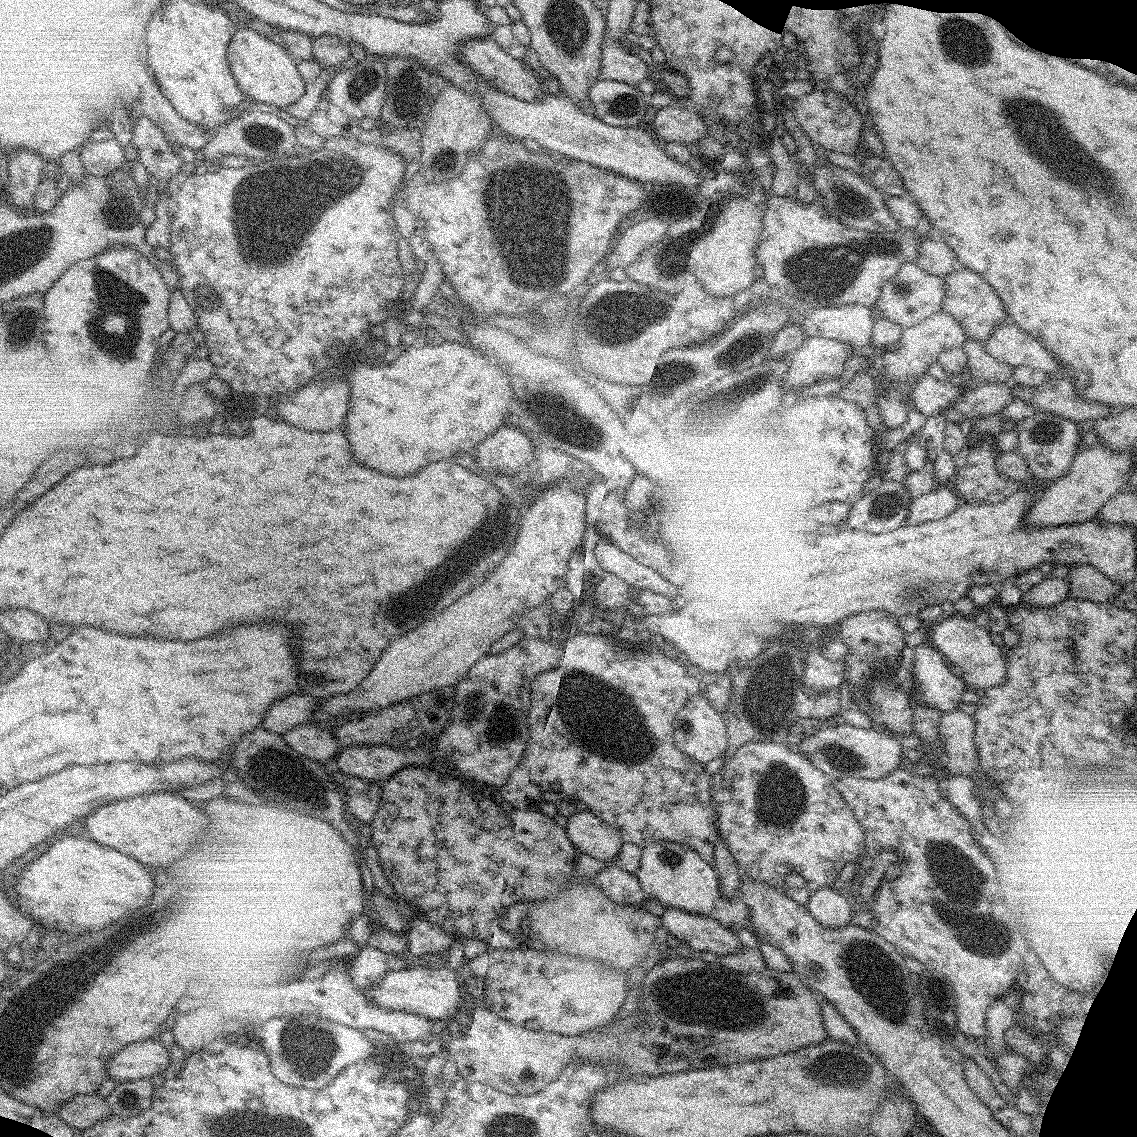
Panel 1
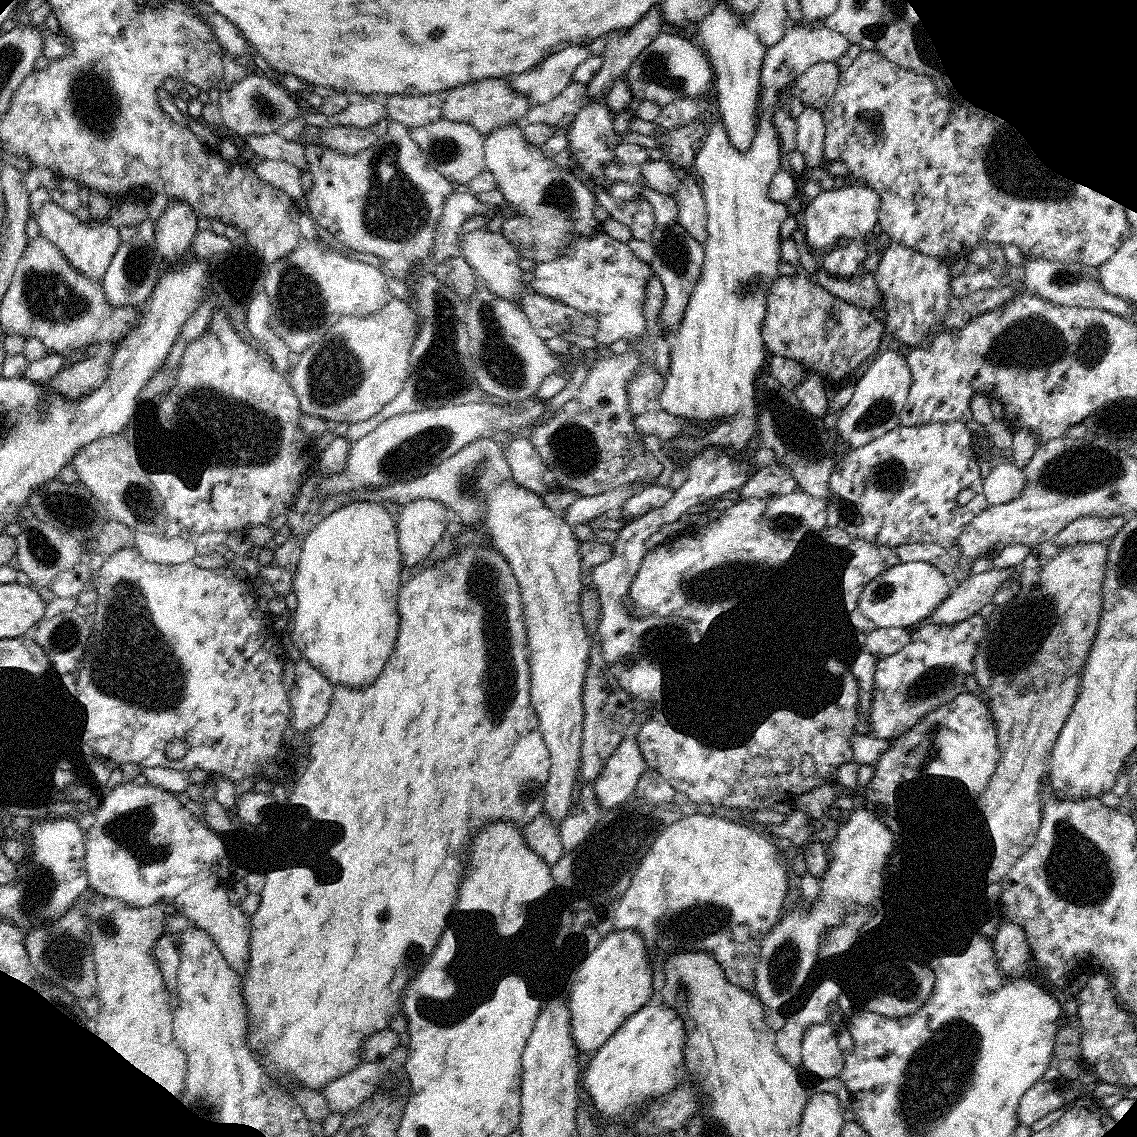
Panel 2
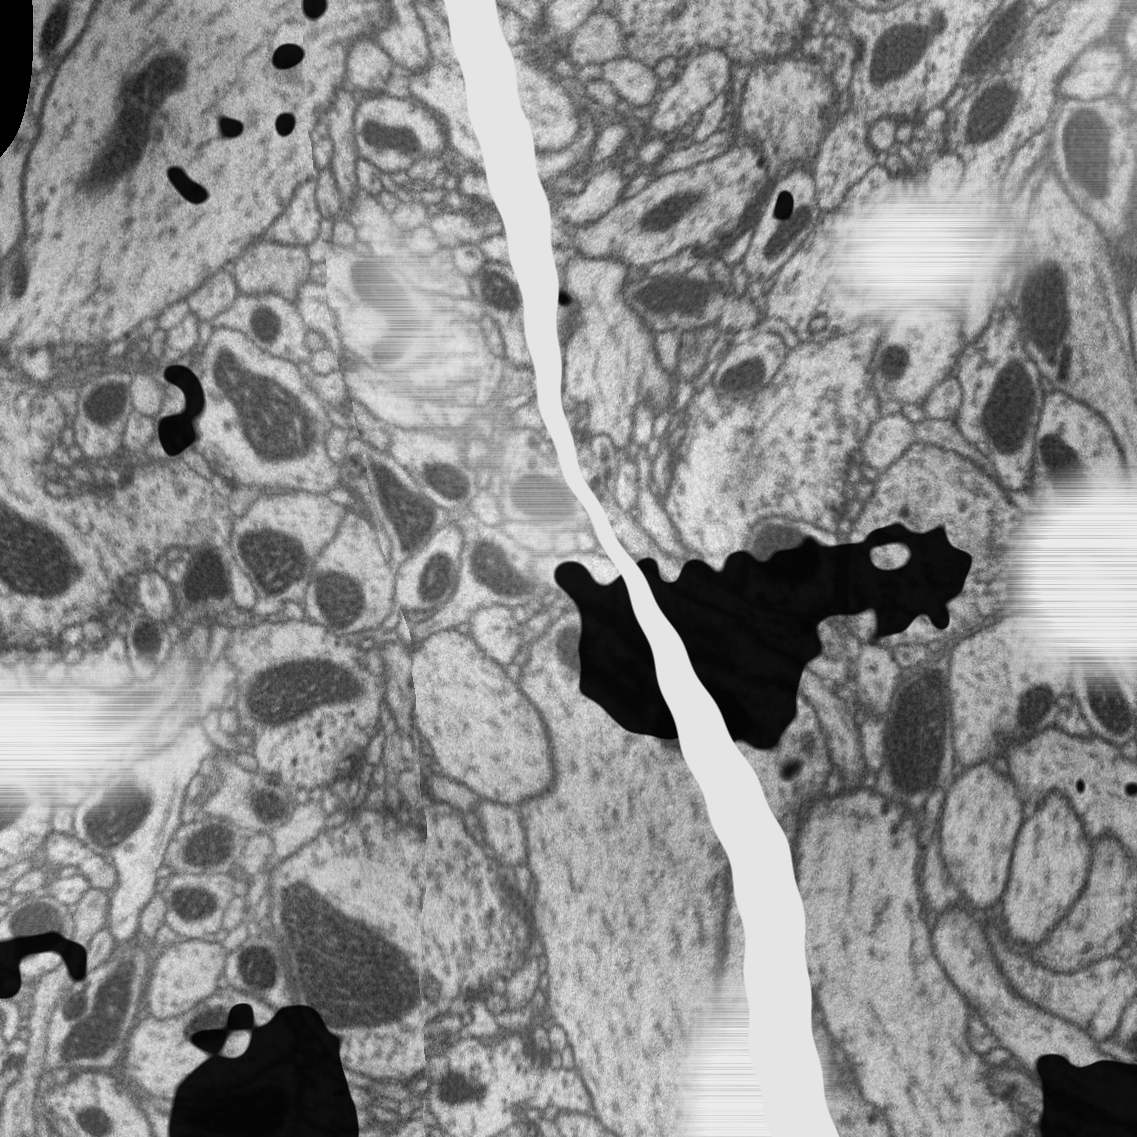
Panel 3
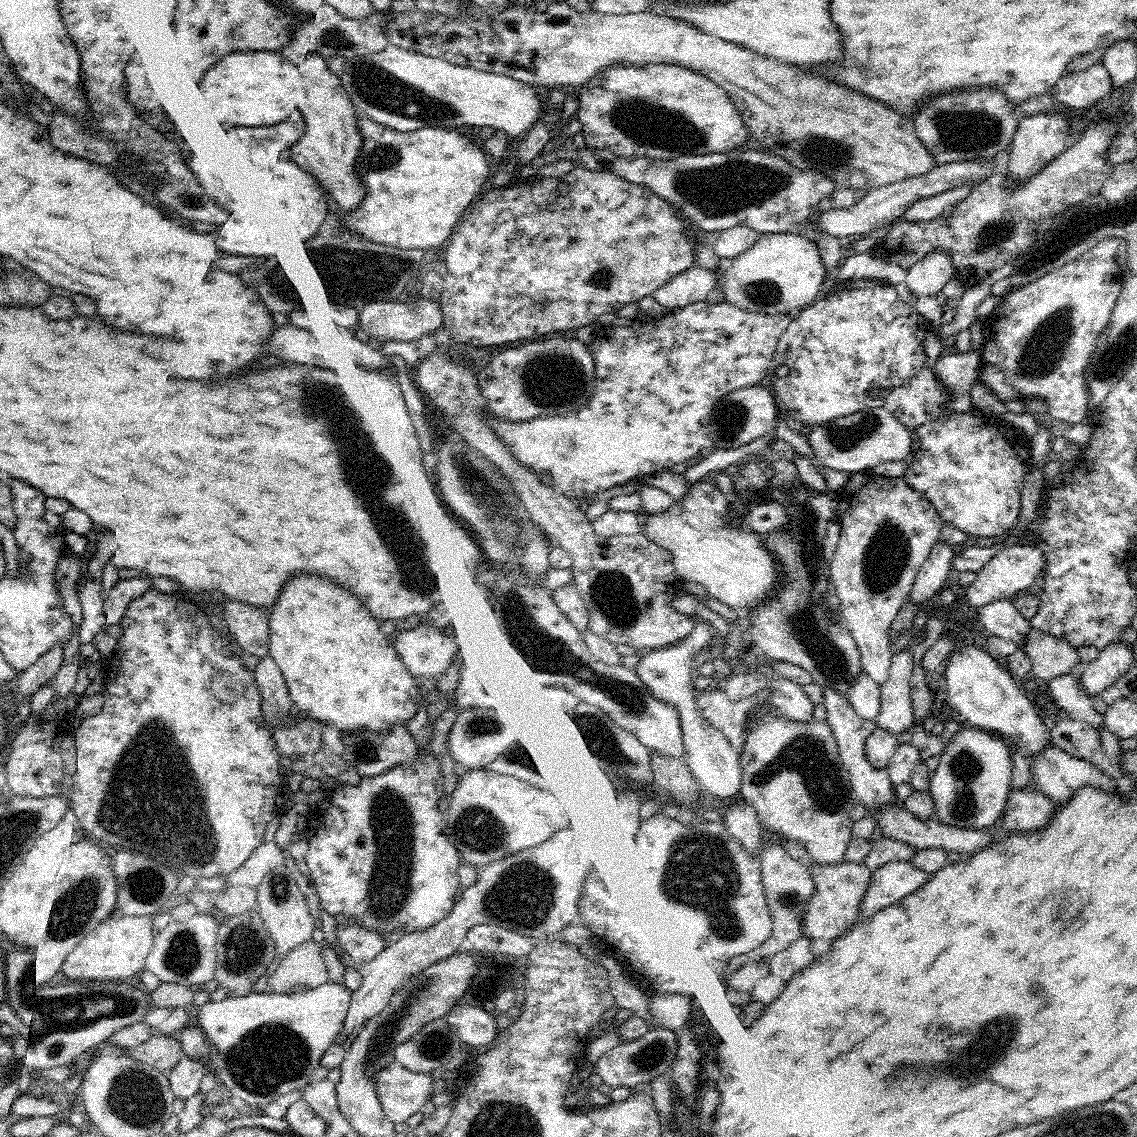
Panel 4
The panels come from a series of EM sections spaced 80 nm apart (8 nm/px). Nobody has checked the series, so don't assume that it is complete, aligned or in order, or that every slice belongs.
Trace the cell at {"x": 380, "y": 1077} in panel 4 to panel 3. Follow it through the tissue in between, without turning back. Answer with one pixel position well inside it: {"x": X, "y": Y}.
{"x": 107, "y": 669}

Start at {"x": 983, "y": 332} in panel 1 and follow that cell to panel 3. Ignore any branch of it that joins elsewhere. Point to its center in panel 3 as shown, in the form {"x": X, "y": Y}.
{"x": 268, "y": 266}

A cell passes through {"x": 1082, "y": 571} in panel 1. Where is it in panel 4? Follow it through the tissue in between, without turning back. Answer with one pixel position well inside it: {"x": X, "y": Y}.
{"x": 1049, "y": 657}

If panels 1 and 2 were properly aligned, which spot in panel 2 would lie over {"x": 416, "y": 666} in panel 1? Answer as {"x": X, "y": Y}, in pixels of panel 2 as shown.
{"x": 558, "y": 695}

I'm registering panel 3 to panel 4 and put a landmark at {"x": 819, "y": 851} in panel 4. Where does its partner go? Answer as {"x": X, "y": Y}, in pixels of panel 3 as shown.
{"x": 318, "y": 314}

